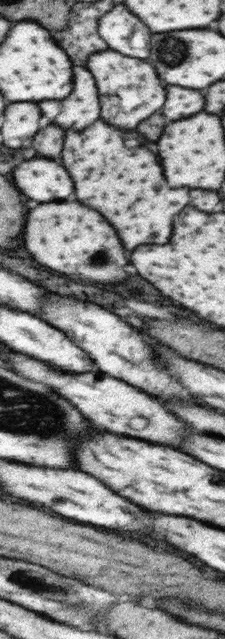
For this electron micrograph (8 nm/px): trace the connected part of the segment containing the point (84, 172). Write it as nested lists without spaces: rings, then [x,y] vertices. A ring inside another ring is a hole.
[[[95,122],[91,130],[67,130],[61,152],[63,166],[67,166],[67,170],[71,170],[71,178],[75,178],[79,202],[85,206],[95,206],[93,210],[99,210],[99,214],[107,214],[107,218],[115,222],[115,230],[123,234],[123,246],[129,250],[141,244],[167,244],[171,236],[171,216],[189,204],[187,192],[193,190],[187,186],[175,188],[171,182],[167,182],[163,162],[159,162],[159,152],[151,150],[151,146],[145,146],[145,138],[139,138],[139,148],[125,150],[125,140],[133,136],[137,134],[123,130],[119,132],[109,124]],[[153,152],[157,154],[157,160]]]

